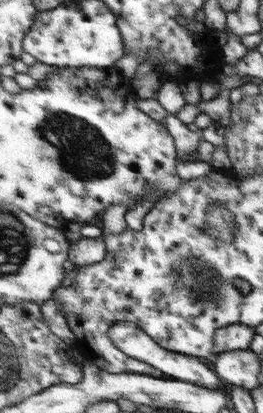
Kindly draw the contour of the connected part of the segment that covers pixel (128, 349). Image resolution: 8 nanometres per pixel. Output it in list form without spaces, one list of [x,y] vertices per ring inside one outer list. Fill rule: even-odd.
[[[117,322],[110,331],[111,340],[114,341],[121,351],[139,362],[149,363],[161,373],[167,373],[179,381],[193,383],[208,387],[209,389],[220,389],[226,386],[222,379],[217,376],[210,362],[201,358],[184,355],[169,351],[159,346],[147,333],[140,330],[137,324],[131,322]]]

